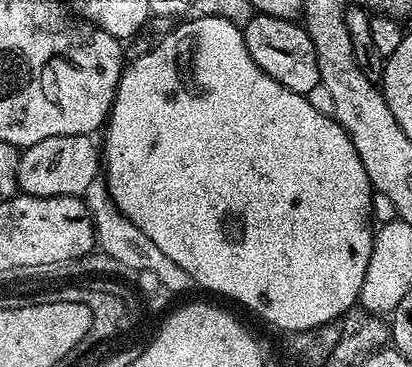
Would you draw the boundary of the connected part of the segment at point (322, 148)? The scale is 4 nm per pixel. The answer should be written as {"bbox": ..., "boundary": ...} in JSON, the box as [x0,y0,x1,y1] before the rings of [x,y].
{"bbox":[101,16,373,332],"boundary":[[[217,16],[188,17],[179,23],[181,23],[180,26],[173,27],[171,34],[165,35],[152,50],[145,51],[140,58],[135,58],[132,62],[130,59],[129,65],[124,69],[121,76],[115,99],[111,105],[111,115],[109,115],[105,123],[107,135],[104,136],[103,142],[101,138],[101,158],[105,163],[105,181],[109,196],[112,197],[116,208],[124,217],[128,218],[141,232],[153,240],[154,244],[157,244],[157,247],[161,248],[161,251],[165,252],[174,263],[189,272],[196,287],[204,286],[205,289],[212,290],[215,294],[224,294],[225,297],[232,298],[233,301],[240,302],[243,306],[248,306],[253,313],[260,314],[269,325],[276,326],[277,329],[281,330],[280,332],[317,329],[327,322],[334,321],[335,318],[343,316],[347,310],[360,301],[362,282],[365,280],[366,269],[369,268],[373,239],[373,219],[371,217],[373,187],[369,176],[365,172],[365,164],[361,164],[361,156],[357,156],[357,148],[353,148],[353,140],[345,132],[345,128],[341,128],[341,124],[336,122],[332,115],[317,112],[317,108],[313,108],[313,104],[309,104],[306,94],[289,92],[289,88],[285,88],[285,84],[277,84],[277,80],[265,76],[265,72],[261,72],[261,68],[257,68],[257,64],[253,64],[253,56],[249,56],[249,48],[245,48],[242,29],[236,23],[229,21],[228,18],[218,18]]]}

